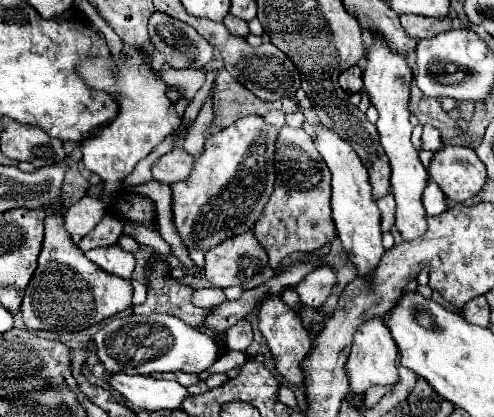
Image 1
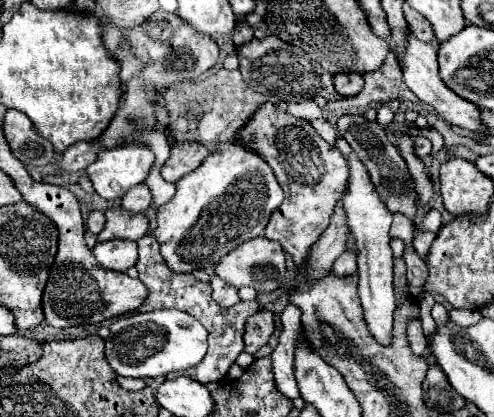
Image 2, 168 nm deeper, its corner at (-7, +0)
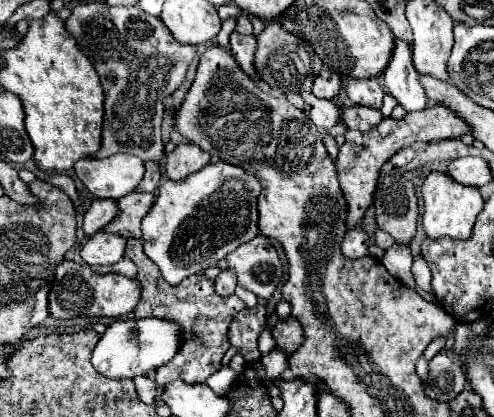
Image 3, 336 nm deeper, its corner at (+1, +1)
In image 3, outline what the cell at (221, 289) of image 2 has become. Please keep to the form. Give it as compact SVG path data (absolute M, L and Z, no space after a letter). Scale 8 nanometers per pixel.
M224 269L218 277L216 277L216 293L222 295L222 297L228 297L228 295L234 295L234 289L236 289L236 273L232 269Z

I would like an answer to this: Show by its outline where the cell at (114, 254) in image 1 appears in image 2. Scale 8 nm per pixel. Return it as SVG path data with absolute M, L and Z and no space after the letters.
M130 240L98 242L92 248L92 252L102 268L116 270L116 272L126 272L128 268L136 266L136 260L138 260L136 242L130 242Z

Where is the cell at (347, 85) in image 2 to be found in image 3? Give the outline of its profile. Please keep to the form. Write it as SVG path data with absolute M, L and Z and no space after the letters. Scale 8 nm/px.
M320 71L320 75L314 79L312 93L320 99L332 99L334 95L340 93L340 89L342 89L340 85L342 85L340 75L336 75L332 71Z

